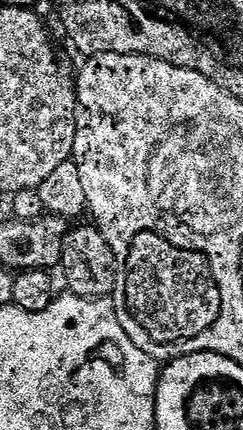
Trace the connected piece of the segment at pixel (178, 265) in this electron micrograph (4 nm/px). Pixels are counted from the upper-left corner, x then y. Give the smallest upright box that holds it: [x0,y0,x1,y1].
[118,232,222,357]

